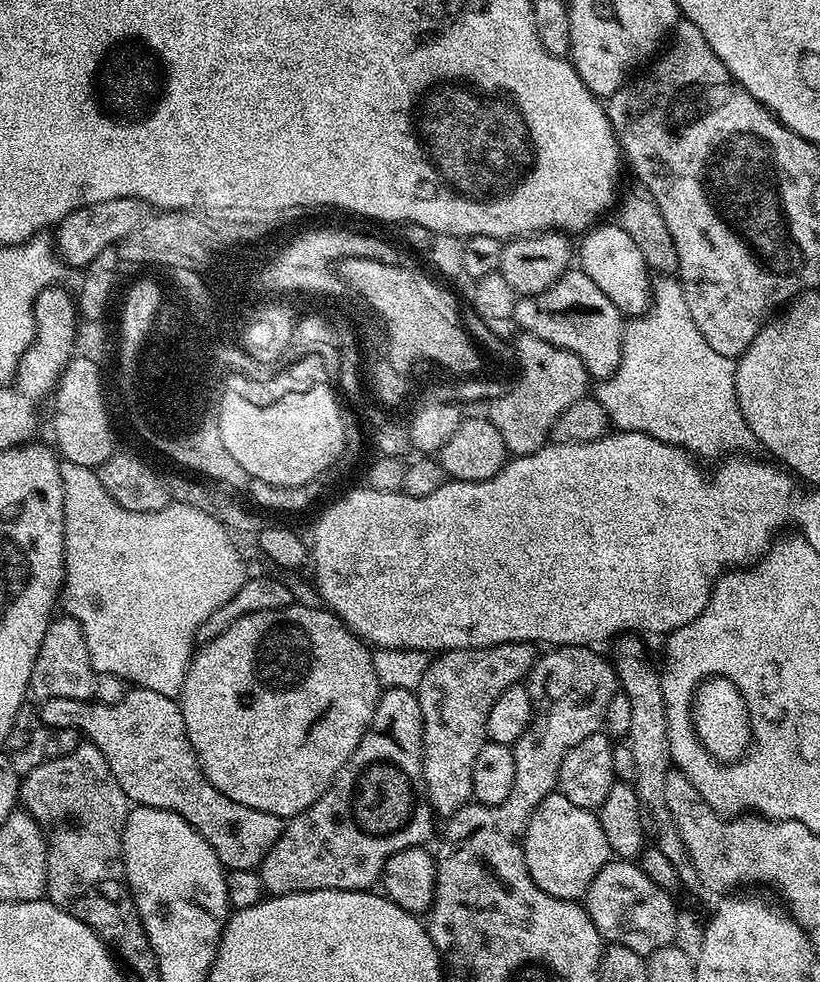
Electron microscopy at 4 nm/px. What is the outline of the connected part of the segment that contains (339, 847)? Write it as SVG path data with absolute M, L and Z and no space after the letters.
M389 688L381 691L380 701L376 707L372 724L369 726L367 734L362 738L362 742L358 742L354 754L350 754L348 761L336 771L332 785L324 791L322 798L318 798L318 802L314 802L304 812L291 817L285 823L283 834L278 838L278 842L274 842L274 846L268 851L264 861L260 863L258 875L263 891L274 896L285 896L291 892L309 892L310 890L363 892L371 889L373 887L372 883L375 880L377 883L383 877L386 861L394 854L398 854L398 850L419 848L429 843L427 840L431 838L436 823L438 823L438 817L432 811L431 802L428 801L428 787L424 781L424 723L422 722L422 710L418 706L418 698L415 692L410 690Z

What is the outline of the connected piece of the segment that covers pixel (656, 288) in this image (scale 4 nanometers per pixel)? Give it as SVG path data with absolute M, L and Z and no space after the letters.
M660 274L652 281L652 306L643 316L629 319L624 325L624 341L622 342L622 362L618 370L609 380L599 381L594 388L594 399L608 412L608 418L613 429L621 432L641 432L650 438L658 438L663 444L673 444L684 448L697 458L705 456L708 460L719 461L733 454L748 454L757 447L754 434L750 426L746 426L746 418L742 418L742 410L738 406L736 397L736 365L737 361L730 356L718 354L718 350L710 347L710 342L702 338L702 330L694 326L694 317L690 315L690 309L686 306L686 294L682 294L682 286L679 279L670 274Z

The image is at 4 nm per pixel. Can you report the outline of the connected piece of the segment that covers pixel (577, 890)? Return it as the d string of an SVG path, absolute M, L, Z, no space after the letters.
M559 790L550 793L534 810L524 835L524 853L526 870L530 870L538 890L554 898L575 901L587 894L590 882L613 855L597 813L574 805Z

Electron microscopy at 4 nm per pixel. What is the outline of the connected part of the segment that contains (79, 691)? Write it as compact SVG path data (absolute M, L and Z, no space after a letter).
M67 614L57 615L48 623L46 638L42 638L42 646L38 650L38 658L34 658L34 670L30 674L28 690L33 701L39 702L50 698L74 698L75 700L91 701L92 696L92 663L90 650L86 650L86 638L82 638L82 626L73 616Z

